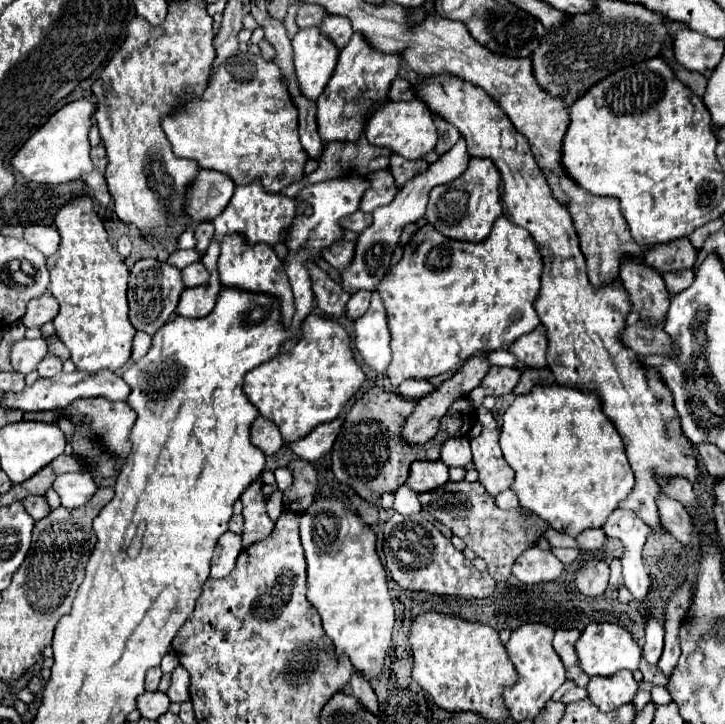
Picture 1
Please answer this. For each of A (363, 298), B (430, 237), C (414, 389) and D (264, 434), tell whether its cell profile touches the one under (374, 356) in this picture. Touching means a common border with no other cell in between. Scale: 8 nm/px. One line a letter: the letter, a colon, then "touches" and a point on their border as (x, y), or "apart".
A: touches (368, 307)
B: touches (388, 329)
C: apart
D: apart

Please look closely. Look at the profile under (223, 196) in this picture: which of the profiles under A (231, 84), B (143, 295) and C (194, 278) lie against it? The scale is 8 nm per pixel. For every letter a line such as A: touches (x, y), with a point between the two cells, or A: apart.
A: touches (221, 172)
B: apart
C: apart

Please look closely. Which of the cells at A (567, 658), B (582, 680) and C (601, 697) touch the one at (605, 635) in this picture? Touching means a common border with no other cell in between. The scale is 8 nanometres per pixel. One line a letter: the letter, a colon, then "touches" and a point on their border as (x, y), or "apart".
A: touches (575, 647)
B: touches (583, 669)
C: touches (613, 673)

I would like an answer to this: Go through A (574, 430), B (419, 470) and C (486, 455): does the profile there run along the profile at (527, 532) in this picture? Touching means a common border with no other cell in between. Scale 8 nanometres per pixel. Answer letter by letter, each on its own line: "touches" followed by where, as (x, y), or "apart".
A: touches (536, 515)
B: touches (434, 488)
C: touches (485, 489)

